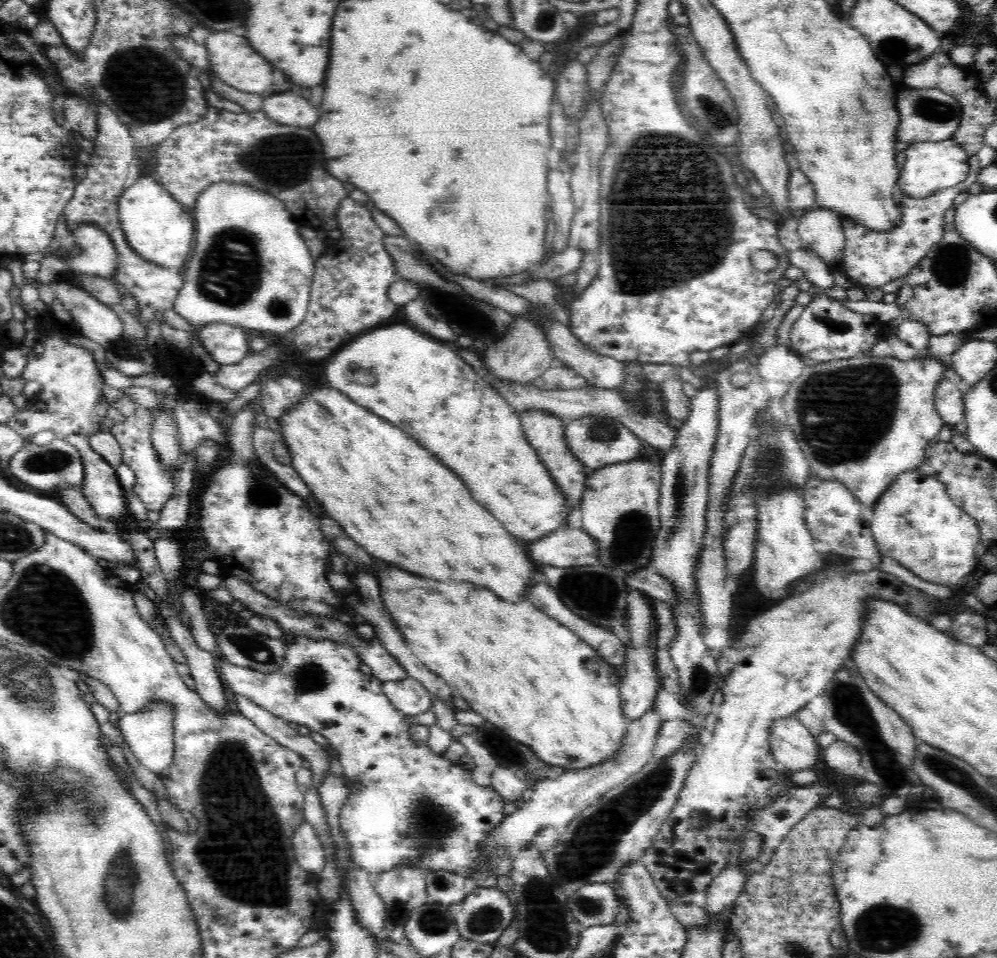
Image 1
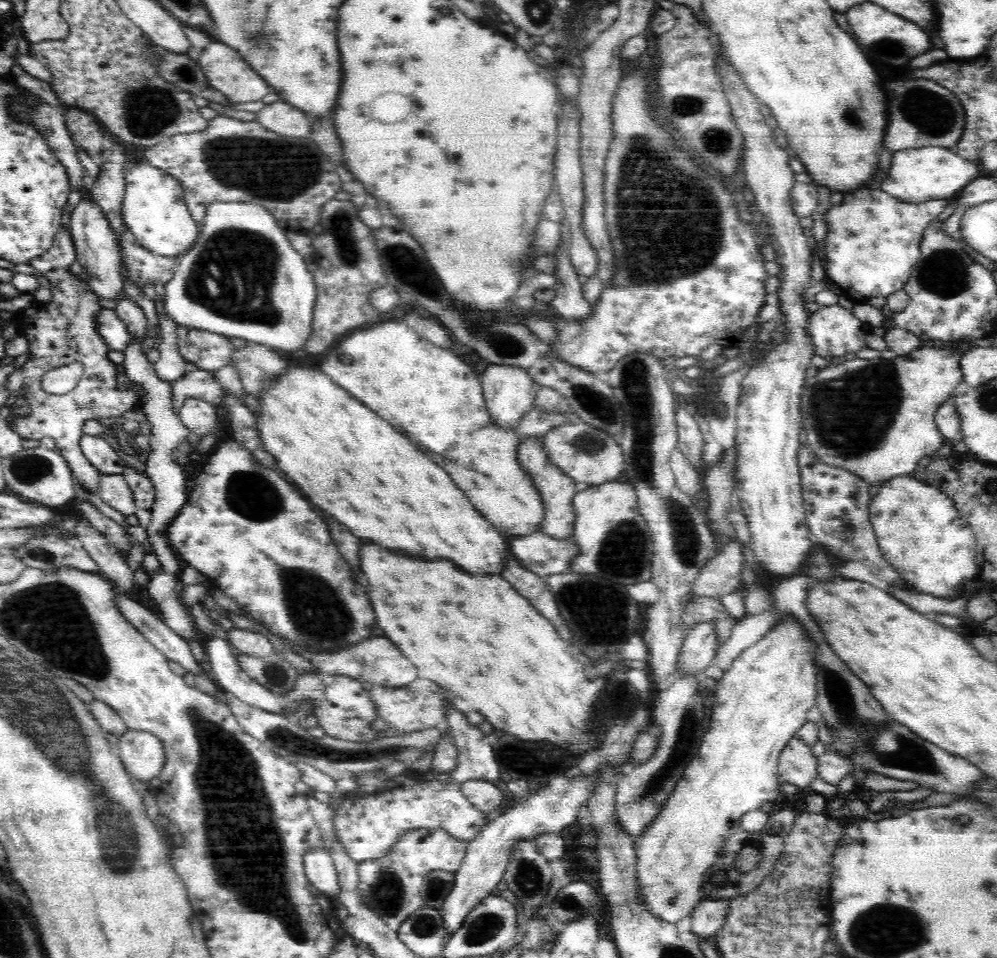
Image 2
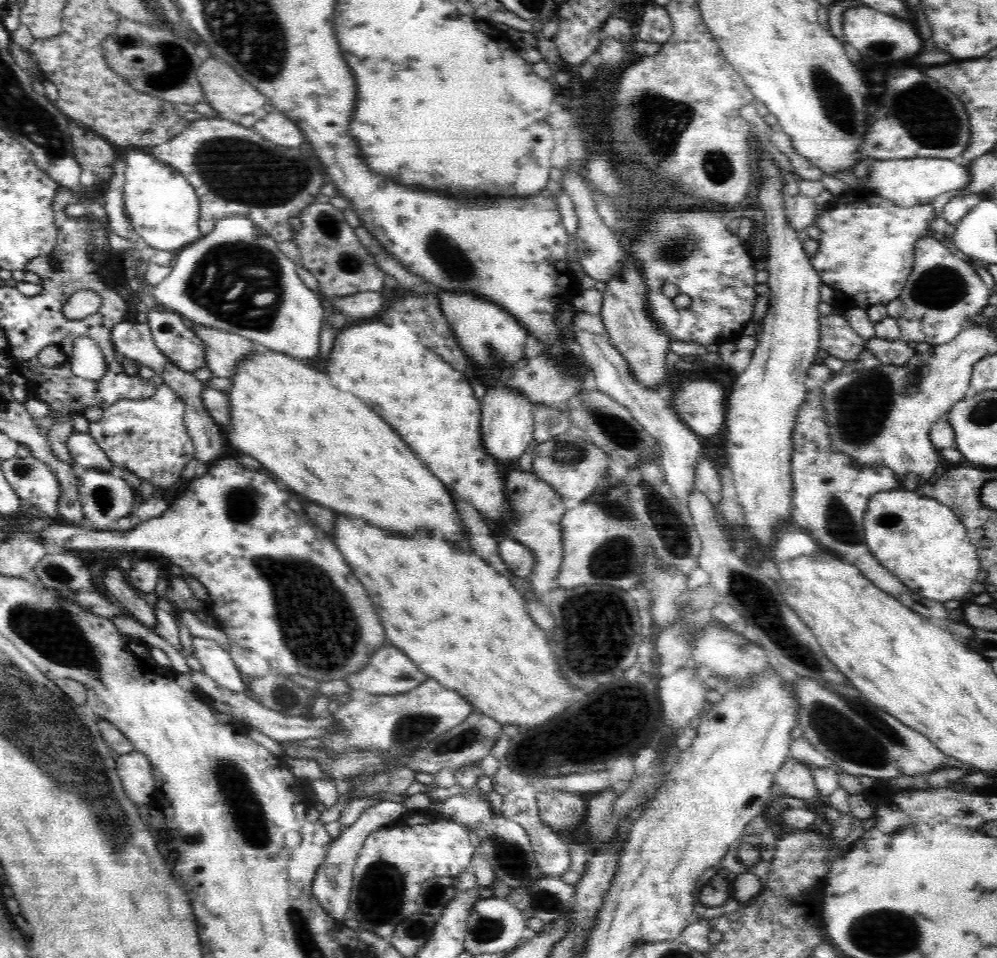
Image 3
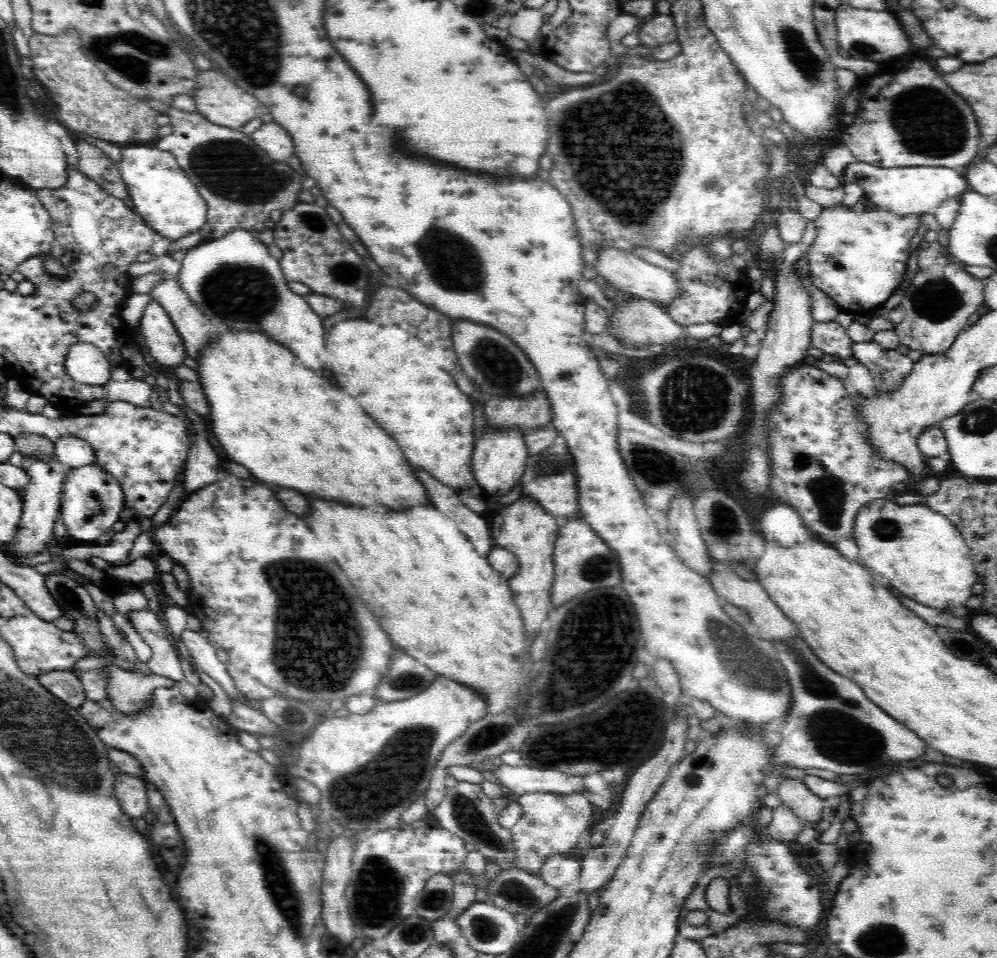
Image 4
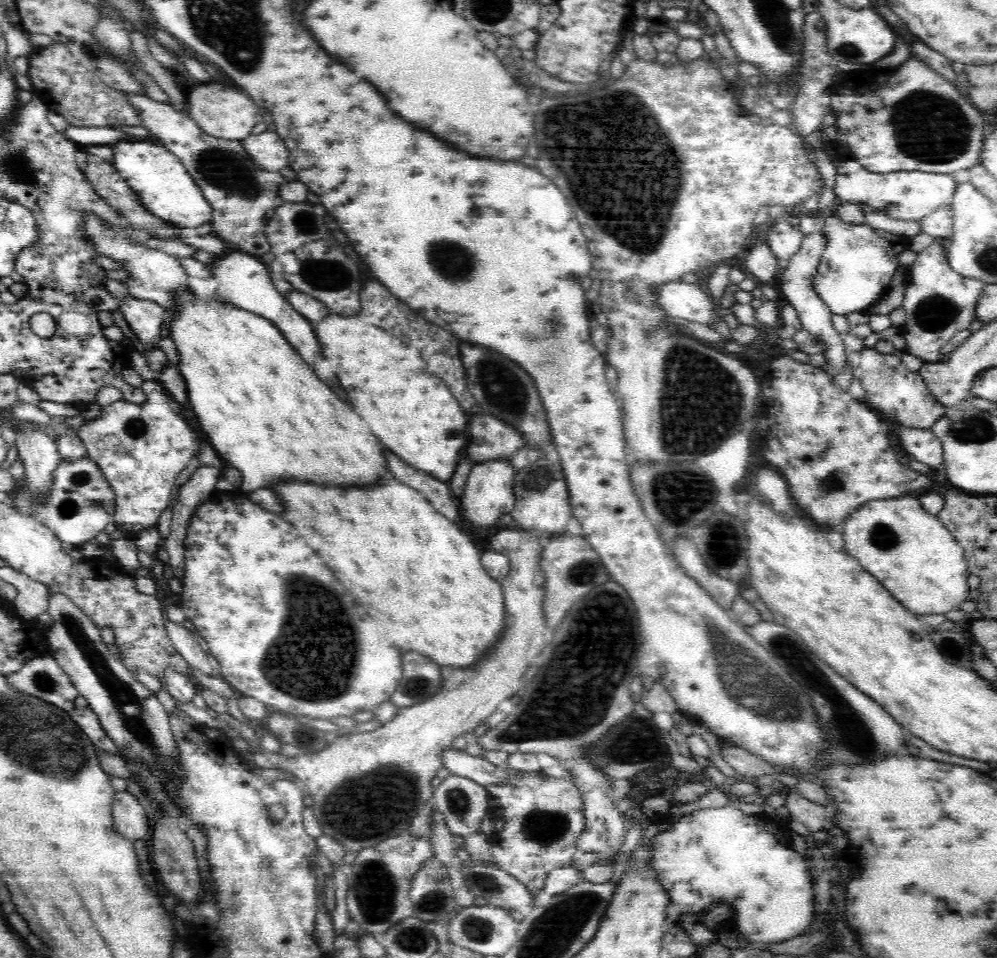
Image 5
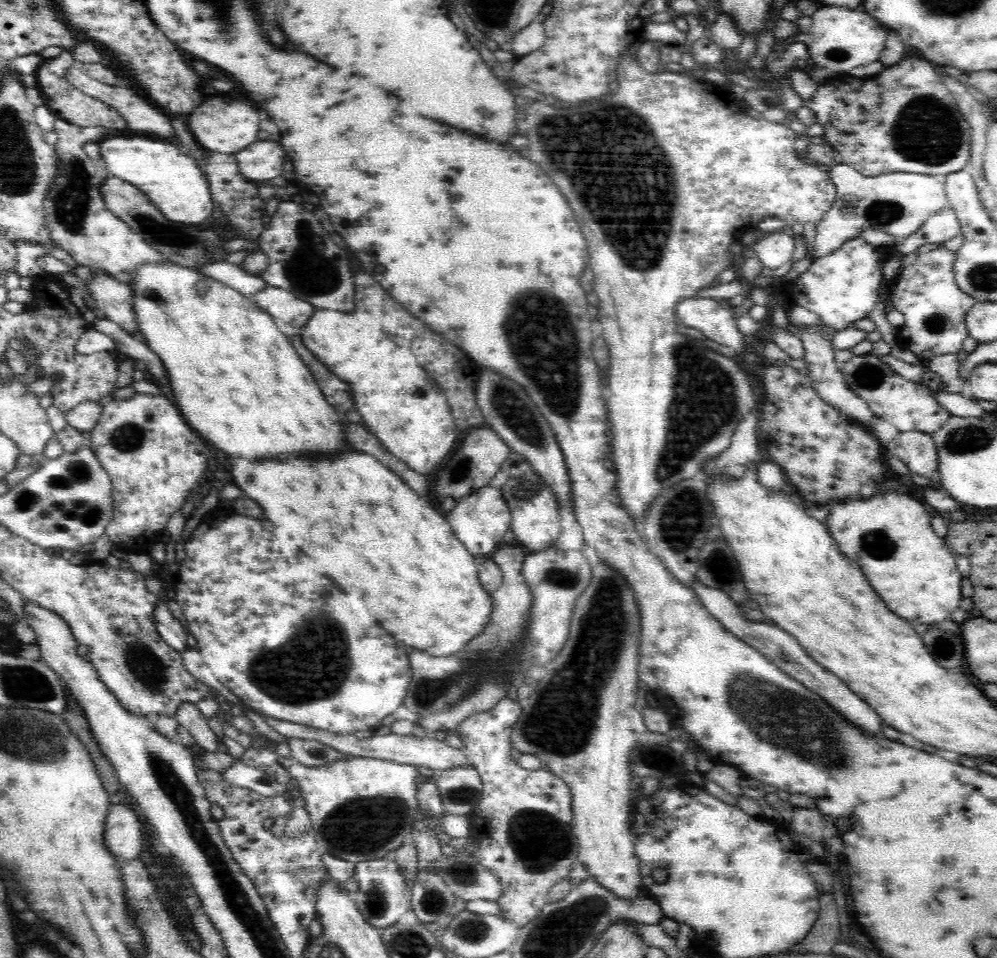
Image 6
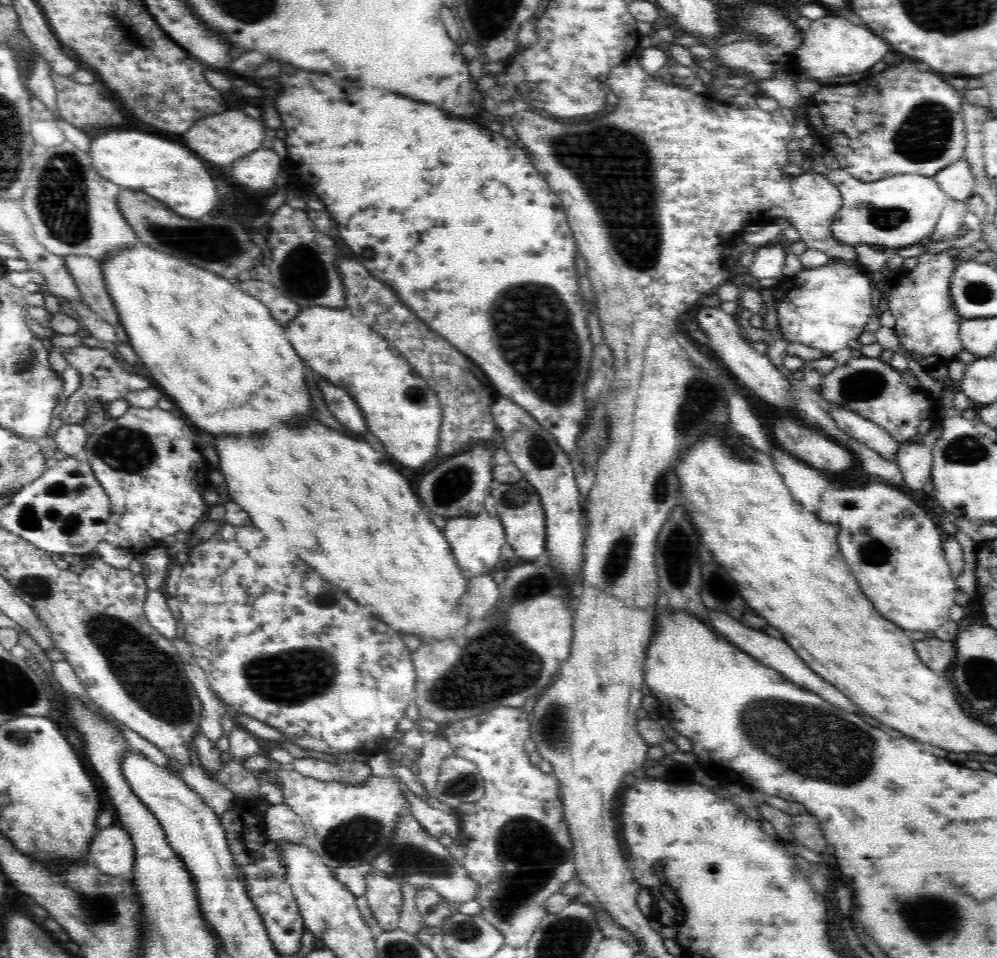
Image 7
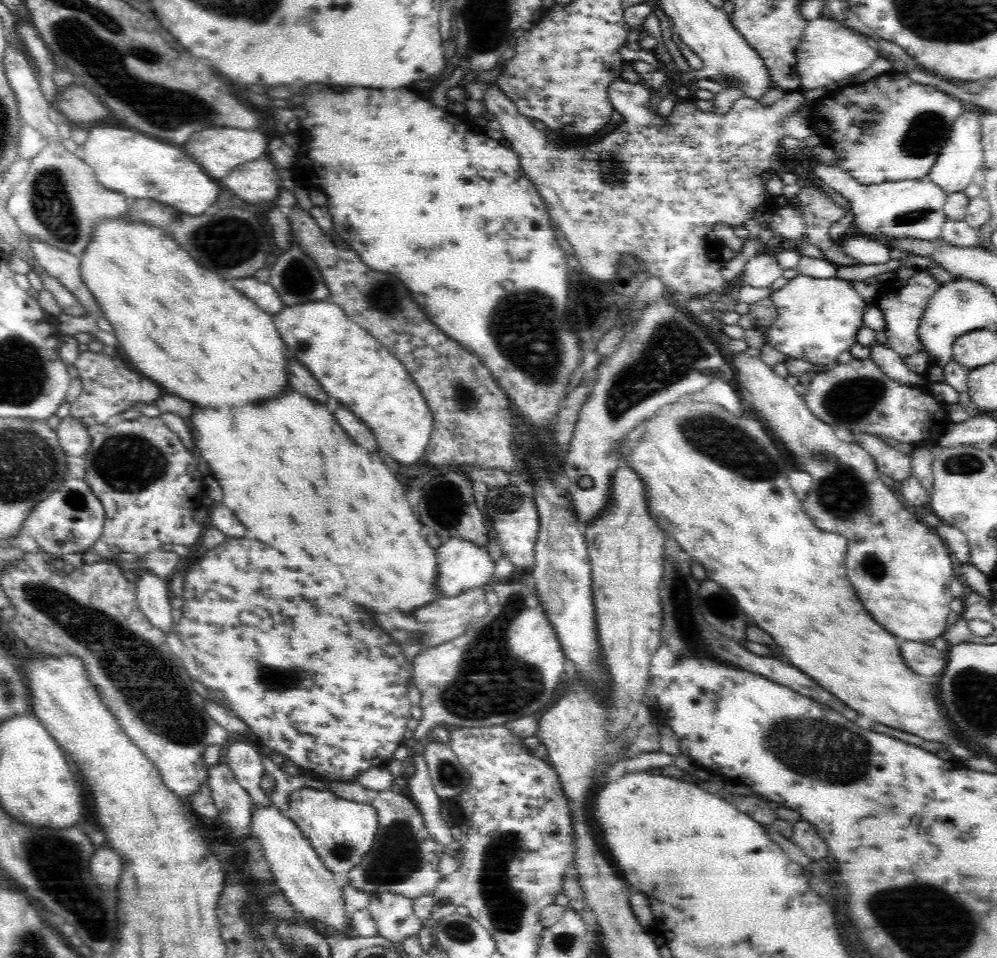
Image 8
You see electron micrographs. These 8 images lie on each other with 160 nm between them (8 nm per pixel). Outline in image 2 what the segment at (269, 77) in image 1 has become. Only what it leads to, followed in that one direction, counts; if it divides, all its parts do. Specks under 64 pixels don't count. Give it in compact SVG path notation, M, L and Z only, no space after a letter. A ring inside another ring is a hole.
M212 40L206 48L203 48L198 63L209 85L220 91L220 94L226 98L230 98L232 103L256 102L268 96L272 87L259 75L258 71L248 66L242 55L238 56L238 54L238 51L219 40Z

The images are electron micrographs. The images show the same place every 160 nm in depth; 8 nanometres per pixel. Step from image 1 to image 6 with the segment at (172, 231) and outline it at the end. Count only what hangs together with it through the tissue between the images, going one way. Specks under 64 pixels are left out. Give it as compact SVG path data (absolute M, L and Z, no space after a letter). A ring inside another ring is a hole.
M112 136L99 140L98 145L108 174L137 186L169 221L198 224L210 218L214 201L208 177L180 146L140 136Z

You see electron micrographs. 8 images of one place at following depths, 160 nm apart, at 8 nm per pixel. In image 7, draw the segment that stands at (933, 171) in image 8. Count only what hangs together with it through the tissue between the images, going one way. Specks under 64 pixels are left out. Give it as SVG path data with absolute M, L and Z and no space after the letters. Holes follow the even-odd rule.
M965 156L944 167L933 178L948 198L956 201L967 202L975 192L974 177Z

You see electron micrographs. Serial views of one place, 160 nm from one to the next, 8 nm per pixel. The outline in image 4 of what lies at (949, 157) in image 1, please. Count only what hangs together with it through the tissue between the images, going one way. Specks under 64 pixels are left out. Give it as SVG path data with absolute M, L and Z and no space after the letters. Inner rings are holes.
M856 161L849 164L843 172L842 181L854 182L858 186L862 186L865 190L863 194L874 205L891 210L894 214L922 214L934 213L936 208L946 202L950 198L960 198L963 192L970 190L965 175L960 175L956 170L942 166L896 166L896 167L880 167L874 166L869 162Z

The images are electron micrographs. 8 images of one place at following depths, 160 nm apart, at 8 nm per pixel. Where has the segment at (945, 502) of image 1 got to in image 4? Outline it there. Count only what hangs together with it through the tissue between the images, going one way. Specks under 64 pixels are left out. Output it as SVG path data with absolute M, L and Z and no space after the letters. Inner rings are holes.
M911 499L868 502L855 518L858 561L886 585L924 606L952 609L972 596L977 572L970 549L949 517Z

